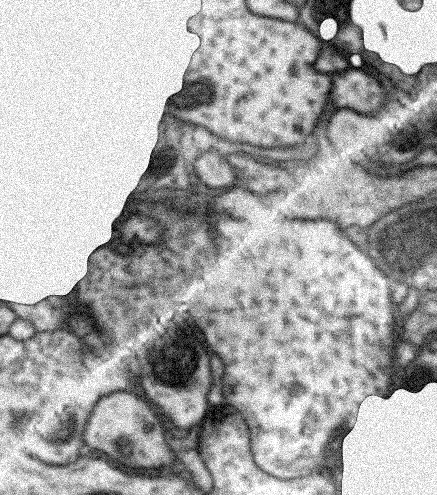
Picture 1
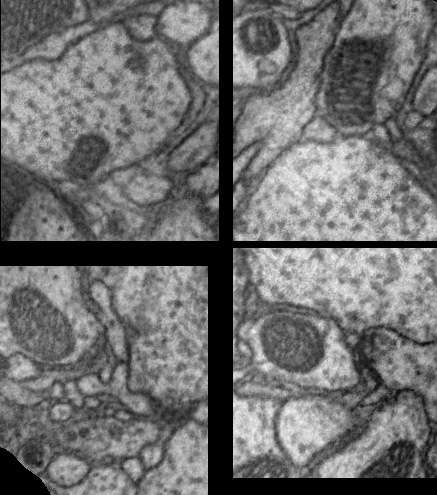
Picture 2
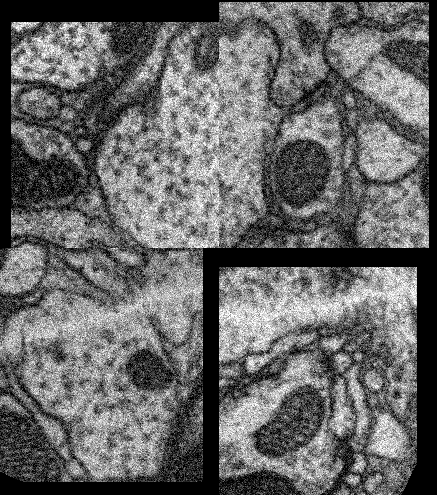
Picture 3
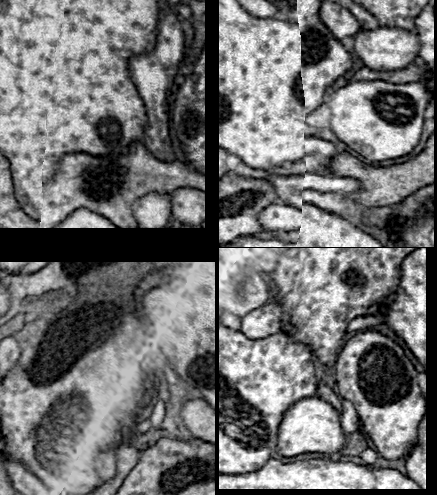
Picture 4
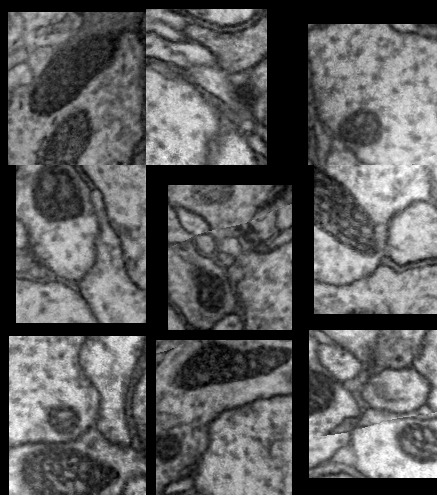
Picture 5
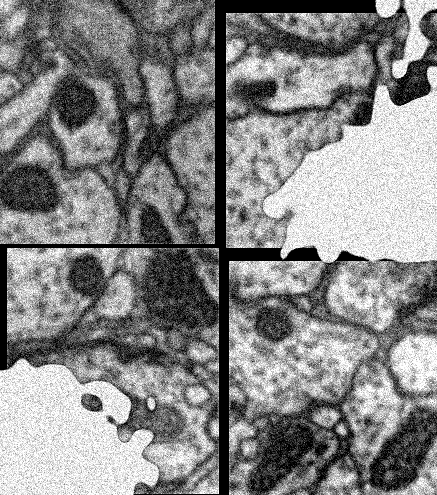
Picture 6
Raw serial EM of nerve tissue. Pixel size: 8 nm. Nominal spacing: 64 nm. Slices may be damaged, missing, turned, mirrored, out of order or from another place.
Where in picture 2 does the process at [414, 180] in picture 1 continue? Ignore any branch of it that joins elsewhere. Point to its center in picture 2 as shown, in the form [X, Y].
[277, 120]

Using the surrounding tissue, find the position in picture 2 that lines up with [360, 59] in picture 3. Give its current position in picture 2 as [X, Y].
[396, 420]

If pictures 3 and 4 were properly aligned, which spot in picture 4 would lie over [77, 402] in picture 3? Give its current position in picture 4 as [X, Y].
[254, 44]

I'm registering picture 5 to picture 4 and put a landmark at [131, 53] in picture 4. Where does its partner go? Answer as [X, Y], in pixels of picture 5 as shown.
[87, 347]

